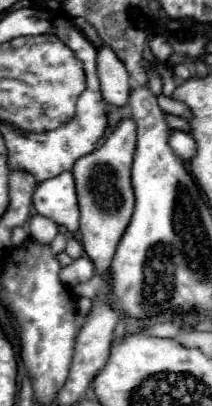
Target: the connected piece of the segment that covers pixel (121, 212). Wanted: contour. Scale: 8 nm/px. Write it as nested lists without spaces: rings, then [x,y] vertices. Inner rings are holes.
[[[128,118],[116,126],[116,130],[100,148],[86,154],[74,164],[72,174],[76,180],[76,194],[80,206],[80,236],[82,236],[84,252],[88,254],[88,258],[94,262],[96,268],[96,274],[86,284],[74,286],[74,292],[78,296],[94,298],[96,292],[104,286],[102,276],[108,272],[116,246],[124,236],[124,230],[128,228],[128,222],[132,218],[134,190],[130,182],[130,170],[132,170],[134,152],[136,152],[136,124],[134,120]]]

